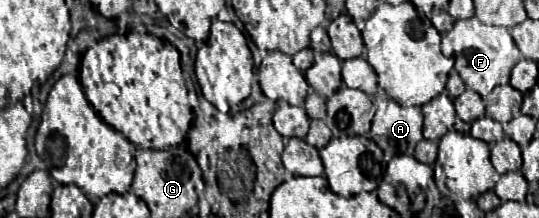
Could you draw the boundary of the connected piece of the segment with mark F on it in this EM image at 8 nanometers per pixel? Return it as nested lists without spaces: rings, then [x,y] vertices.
[[[476,18],[456,20],[452,30],[448,30],[442,36],[442,50],[444,54],[450,54],[454,58],[454,70],[464,80],[466,88],[476,90],[482,98],[488,96],[488,92],[500,84],[508,84],[508,76],[512,66],[522,58],[520,50],[506,26],[496,24],[484,24]]]

